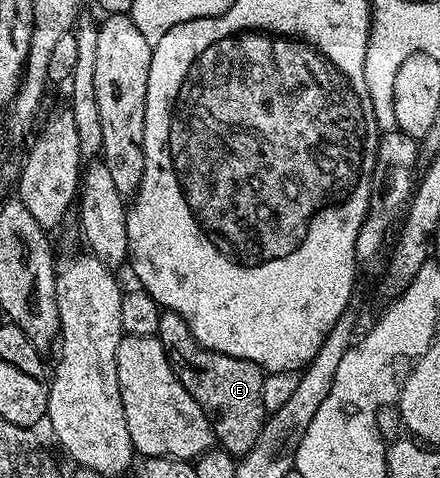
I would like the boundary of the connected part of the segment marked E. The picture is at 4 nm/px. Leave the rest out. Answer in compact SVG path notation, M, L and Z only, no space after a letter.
M167 310L160 313L156 336L168 353L174 374L208 416L219 447L233 458L246 455L254 442L258 442L258 434L262 434L266 419L262 402L262 382L266 375L264 369L249 360L202 347L194 334L190 334L190 326L186 321Z

